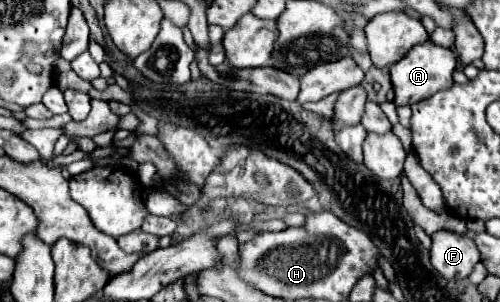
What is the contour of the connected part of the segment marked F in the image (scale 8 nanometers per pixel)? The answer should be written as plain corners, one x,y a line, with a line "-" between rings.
438,231
432,235
430,261
444,279
466,279
480,261
480,251
466,235

